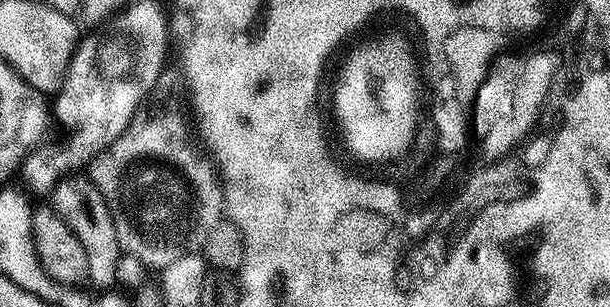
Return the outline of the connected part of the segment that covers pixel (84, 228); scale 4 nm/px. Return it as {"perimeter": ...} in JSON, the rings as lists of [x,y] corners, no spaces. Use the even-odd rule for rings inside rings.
{"perimeter":[[[63,176],[51,191],[51,205],[63,224],[75,232],[79,244],[83,244],[83,253],[87,255],[89,282],[105,286],[101,288],[112,287],[115,283],[115,264],[119,264],[122,253],[119,236],[115,236],[115,220],[111,220],[111,212],[103,196],[99,196],[99,188],[95,188],[88,176]]]}

